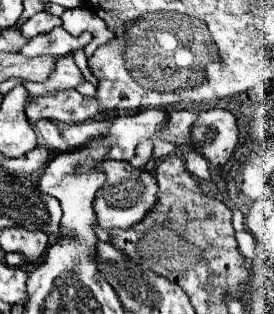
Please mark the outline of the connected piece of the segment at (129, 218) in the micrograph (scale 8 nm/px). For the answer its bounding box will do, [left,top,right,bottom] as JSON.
[93,161,157,229]

